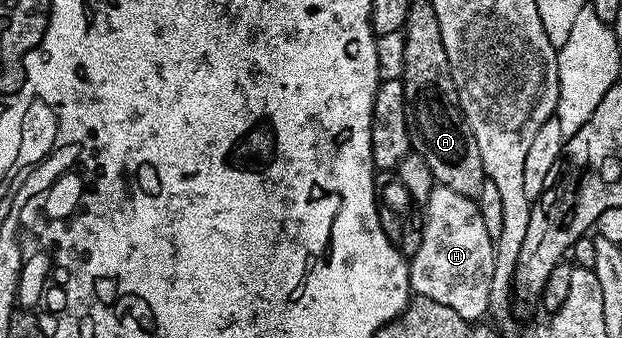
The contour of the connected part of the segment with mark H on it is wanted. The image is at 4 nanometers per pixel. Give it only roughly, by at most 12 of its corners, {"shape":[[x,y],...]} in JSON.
{"shape":[[435,186],[410,289],[489,312],[495,242],[476,199]]}

